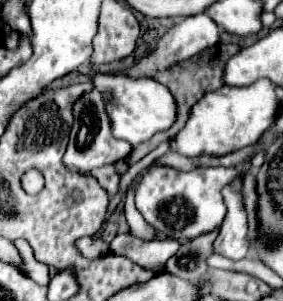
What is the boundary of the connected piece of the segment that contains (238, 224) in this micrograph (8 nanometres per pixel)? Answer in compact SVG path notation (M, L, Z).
M242 175L236 177L228 187L222 189L226 203L226 217L222 221L220 233L214 241L214 253L228 259L243 259L250 250L248 242L248 213L242 199Z

